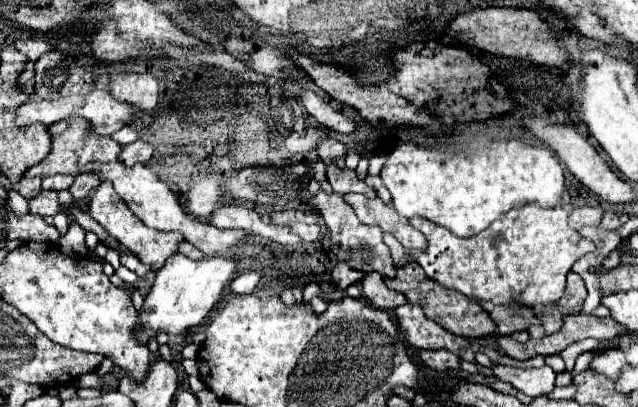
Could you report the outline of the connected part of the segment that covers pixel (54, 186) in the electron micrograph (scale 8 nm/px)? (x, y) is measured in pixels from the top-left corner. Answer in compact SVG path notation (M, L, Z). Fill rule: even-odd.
M65 175L47 177L47 179L43 179L43 189L45 191L61 191L61 189L69 189L71 183L73 183L73 177L65 177Z

